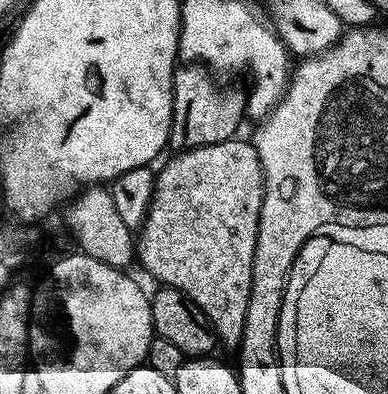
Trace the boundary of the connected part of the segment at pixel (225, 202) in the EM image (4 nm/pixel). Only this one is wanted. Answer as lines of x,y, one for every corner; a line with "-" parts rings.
232,139
225,143
216,145
206,145
196,149
185,149
174,154
172,161
167,161
155,174
155,190
151,206
147,212
147,217
143,221
143,228
137,233
137,261
143,264
143,269
151,277
159,280
160,286
168,289
180,289
180,291
211,321
211,326
215,328
215,335
220,346
223,345
231,351
238,350
243,332
245,331
245,319
247,318
247,304
251,298
251,280
253,279
253,263
255,262
255,248
257,247
257,235
259,234
259,220
261,219
261,203
263,202
263,165
259,162
259,150
254,144
247,141

